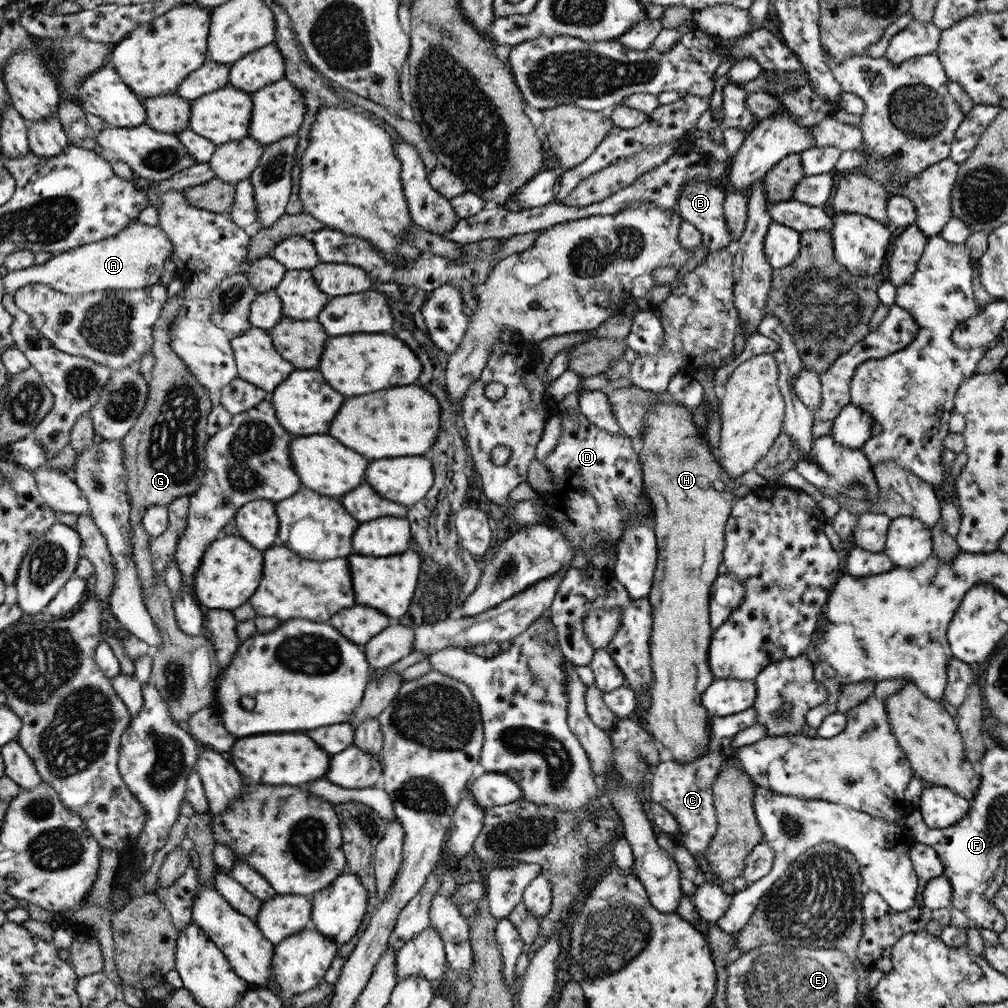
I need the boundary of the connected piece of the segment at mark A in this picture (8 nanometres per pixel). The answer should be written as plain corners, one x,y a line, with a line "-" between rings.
137,222
130,224
116,236
54,254
42,265
34,264
24,270
8,271
4,277
5,292
14,295
23,286
34,284
45,284
71,295
96,290
146,288
159,283
165,260
171,256
173,250
173,242
162,227

